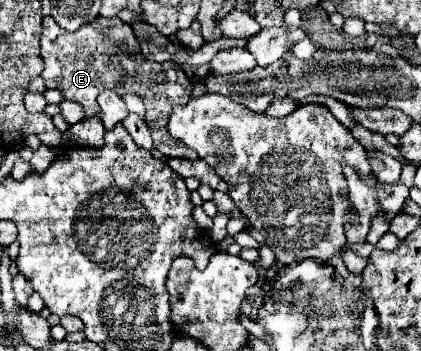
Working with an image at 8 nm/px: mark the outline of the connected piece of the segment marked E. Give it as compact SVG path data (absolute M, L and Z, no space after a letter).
M43 17L43 33L41 33L41 57L45 69L41 73L47 89L59 89L65 99L83 105L87 117L99 113L97 95L105 89L115 91L117 95L137 93L147 105L145 123L153 129L153 145L167 157L179 157L195 161L199 155L175 141L167 131L167 121L177 103L187 103L191 99L193 87L185 71L177 63L151 63L143 57L137 47L137 39L133 35L131 25L121 19L95 19L75 33L61 29L53 17Z

